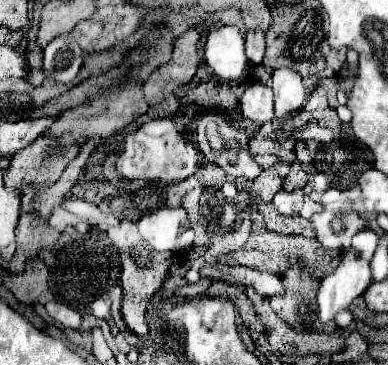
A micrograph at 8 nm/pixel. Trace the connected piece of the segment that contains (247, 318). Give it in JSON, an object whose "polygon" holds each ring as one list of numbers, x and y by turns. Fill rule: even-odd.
{"polygon":[[229,287,229,293,231,300,235,303,243,322,251,327,250,336,252,336,252,340,254,340,254,342,258,342,258,336,260,336,260,332,258,331,264,331,266,327,257,316,252,303,244,291,239,287]]}

